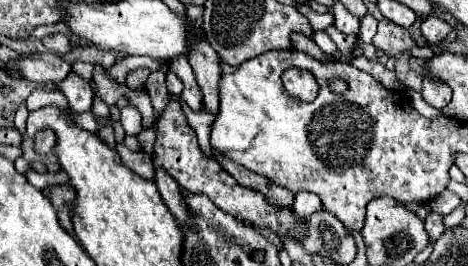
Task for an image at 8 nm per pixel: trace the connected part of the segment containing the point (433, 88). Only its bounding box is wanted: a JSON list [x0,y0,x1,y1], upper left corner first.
[422,80,452,110]

